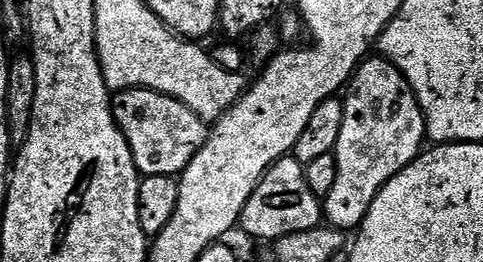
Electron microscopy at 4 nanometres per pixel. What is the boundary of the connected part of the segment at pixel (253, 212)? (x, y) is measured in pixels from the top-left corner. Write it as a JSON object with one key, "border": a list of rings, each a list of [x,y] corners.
{"border":[[[289,155],[276,161],[266,171],[266,175],[258,183],[254,195],[246,203],[240,216],[239,228],[245,229],[252,237],[260,241],[275,243],[286,235],[294,235],[302,231],[319,229],[322,225],[322,201],[310,191],[310,183],[306,183],[304,166]]]}

